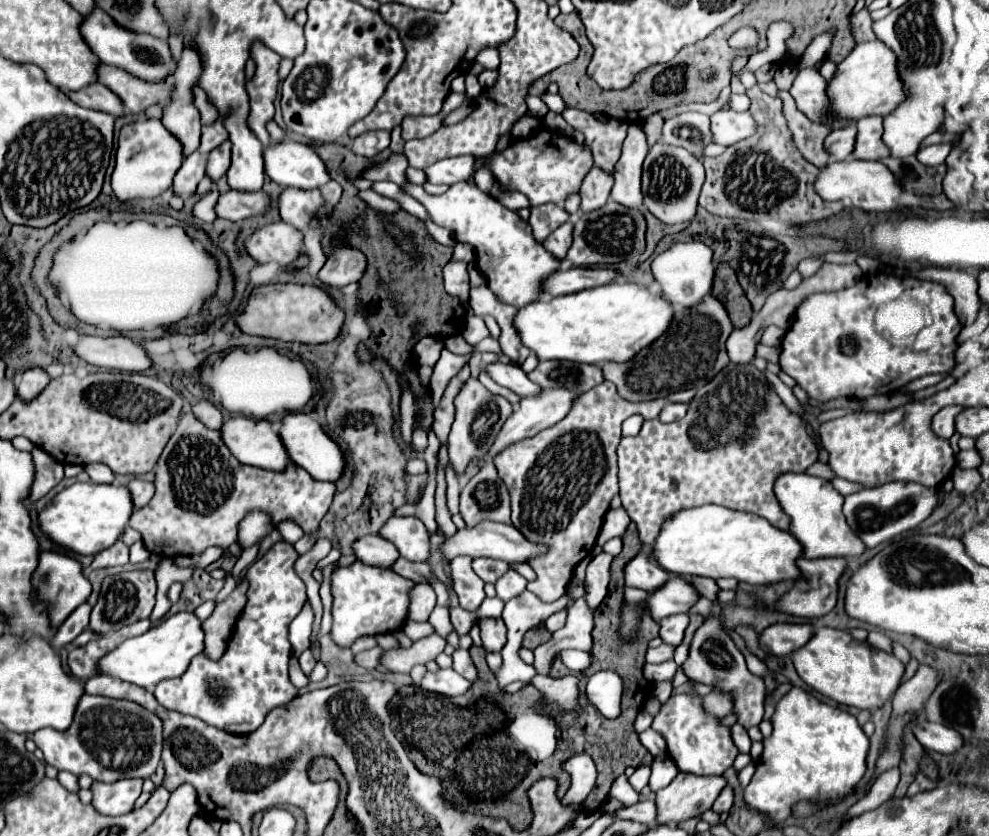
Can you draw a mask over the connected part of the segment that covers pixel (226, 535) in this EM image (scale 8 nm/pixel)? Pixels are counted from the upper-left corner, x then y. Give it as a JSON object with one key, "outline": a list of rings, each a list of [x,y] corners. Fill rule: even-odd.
{"outline":[[[191,412],[185,414],[175,430],[175,434],[169,438],[163,454],[159,456],[155,464],[155,496],[149,500],[147,506],[137,510],[129,526],[139,530],[143,536],[143,544],[149,552],[171,558],[181,554],[201,554],[209,546],[229,548],[237,540],[239,522],[245,518],[245,514],[253,510],[261,510],[271,514],[273,526],[291,520],[297,526],[303,528],[305,534],[315,534],[319,528],[321,518],[327,514],[333,496],[335,496],[335,484],[333,482],[317,482],[309,472],[301,470],[301,466],[289,462],[287,470],[273,472],[273,470],[261,470],[255,466],[245,466],[227,450],[217,430],[205,428]]]}

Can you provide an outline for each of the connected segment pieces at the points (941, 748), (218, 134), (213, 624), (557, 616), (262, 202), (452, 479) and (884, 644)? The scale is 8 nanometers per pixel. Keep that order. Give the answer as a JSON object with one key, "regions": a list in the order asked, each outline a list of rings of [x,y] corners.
{"regions":[[[[929,720],[917,722],[913,726],[913,734],[925,750],[935,750],[941,754],[951,754],[951,752],[959,750],[959,746],[963,744],[961,734],[957,730],[947,728],[943,724],[929,722]]],[[[219,116],[213,124],[209,126],[203,126],[203,136],[201,136],[201,154],[209,154],[213,148],[217,148],[219,144],[223,144],[229,136],[229,132],[225,130],[225,116]]],[[[241,580],[241,584],[233,590],[233,594],[215,606],[213,614],[203,620],[203,630],[205,630],[205,652],[217,660],[225,652],[225,644],[231,636],[231,628],[239,612],[245,608],[247,602],[247,588],[249,582]]],[[[563,608],[563,610],[555,612],[555,614],[551,614],[551,616],[545,620],[547,630],[549,630],[549,632],[557,632],[559,628],[565,626],[565,618],[567,618],[567,608]]],[[[229,190],[219,196],[215,204],[215,214],[217,218],[241,222],[255,214],[263,214],[267,208],[269,208],[269,196],[265,192],[245,194],[245,192]]],[[[448,463],[446,468],[446,482],[447,482],[447,507],[450,514],[453,516],[459,513],[459,496],[461,493],[461,487],[458,484],[457,475],[451,467],[451,464]]],[[[877,630],[869,632],[867,642],[869,642],[873,648],[879,648],[879,650],[883,650],[883,652],[891,652],[891,654],[893,654],[893,642],[891,642],[883,632],[877,632]]]]}

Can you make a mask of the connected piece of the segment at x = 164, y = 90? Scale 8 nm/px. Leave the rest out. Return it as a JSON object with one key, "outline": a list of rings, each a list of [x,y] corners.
{"outline":[[[109,64],[97,66],[97,82],[113,90],[121,98],[123,106],[133,114],[147,110],[147,106],[151,104],[163,106],[171,98],[171,90],[173,90],[171,82],[141,80]]]}

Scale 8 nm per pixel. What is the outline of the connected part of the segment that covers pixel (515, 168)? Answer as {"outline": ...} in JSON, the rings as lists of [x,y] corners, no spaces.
{"outline":[[[539,128],[537,134],[515,140],[505,150],[495,150],[487,158],[475,158],[473,168],[479,170],[483,164],[489,166],[495,182],[503,190],[517,190],[529,198],[529,206],[541,204],[563,204],[571,194],[579,192],[585,174],[593,168],[593,154],[587,144],[577,144],[571,136],[551,128]]]}

